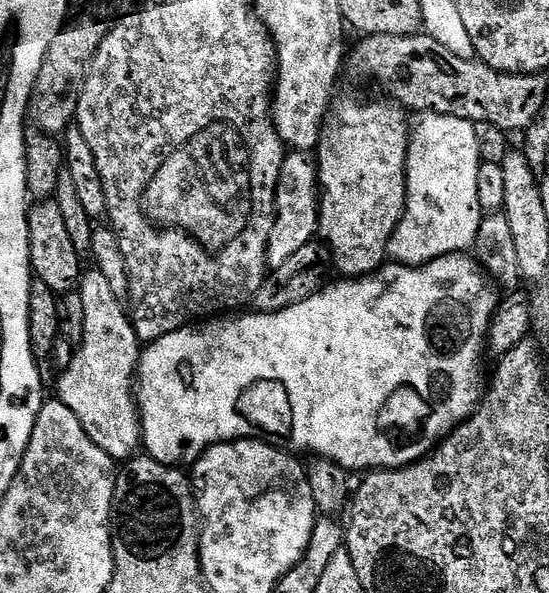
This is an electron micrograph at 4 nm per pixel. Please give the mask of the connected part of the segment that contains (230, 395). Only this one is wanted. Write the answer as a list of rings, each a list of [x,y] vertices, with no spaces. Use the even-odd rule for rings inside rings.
[[[459,252],[457,254],[444,254],[441,258],[430,258],[423,264],[423,266],[412,266],[409,264],[402,264],[403,266],[390,266],[391,264],[386,264],[381,267],[377,272],[365,277],[365,278],[355,278],[353,280],[338,280],[338,283],[335,286],[327,285],[325,288],[318,291],[318,293],[314,294],[308,300],[304,300],[300,304],[292,304],[292,308],[284,308],[284,312],[274,312],[272,314],[260,314],[257,312],[249,312],[250,314],[242,314],[246,312],[238,312],[233,316],[214,316],[209,320],[199,321],[197,324],[187,324],[185,326],[180,327],[178,330],[174,330],[171,334],[165,334],[163,338],[157,338],[155,342],[149,343],[141,351],[140,357],[138,359],[138,369],[136,371],[136,406],[140,411],[140,427],[142,429],[142,437],[140,439],[141,445],[146,446],[145,453],[157,460],[157,462],[162,462],[166,466],[177,467],[178,462],[186,462],[189,463],[191,460],[198,457],[199,454],[203,454],[209,446],[214,446],[218,442],[232,442],[239,438],[253,438],[255,437],[256,430],[254,430],[254,426],[259,426],[260,429],[263,430],[261,433],[266,436],[274,436],[270,434],[278,434],[277,441],[282,444],[286,444],[286,441],[290,438],[290,426],[286,422],[290,422],[294,418],[294,422],[298,427],[294,430],[294,442],[299,446],[300,449],[306,450],[314,450],[315,455],[324,457],[324,458],[333,458],[335,462],[338,463],[339,466],[343,468],[351,468],[350,466],[354,466],[357,462],[363,462],[364,465],[370,466],[366,468],[397,468],[400,466],[406,466],[409,462],[415,462],[419,458],[423,457],[424,449],[422,450],[422,445],[425,444],[426,438],[431,444],[437,443],[439,439],[441,439],[444,435],[448,434],[450,430],[454,428],[459,422],[466,421],[467,418],[470,417],[471,414],[478,407],[478,403],[482,400],[482,395],[484,393],[484,378],[482,382],[482,366],[478,361],[481,360],[482,354],[481,350],[484,350],[484,339],[487,337],[488,331],[490,329],[490,319],[493,318],[494,312],[496,309],[496,297],[494,298],[494,294],[490,291],[491,283],[488,281],[487,275],[483,273],[480,269],[479,263],[475,261],[473,257],[467,256],[465,253]],[[422,278],[430,278],[430,280],[438,280],[440,282],[440,286],[442,288],[446,288],[444,292],[446,294],[452,294],[452,296],[456,296],[456,298],[460,298],[452,308],[448,308],[446,312],[442,312],[440,316],[436,316],[436,320],[440,322],[444,322],[444,348],[440,348],[438,352],[434,352],[432,354],[432,358],[428,358],[430,354],[428,354],[428,348],[426,348],[426,344],[406,344],[406,342],[422,342],[422,332],[410,332],[408,330],[408,336],[406,336],[406,312],[408,312],[408,302],[406,300],[402,300],[400,302],[400,296],[402,294],[406,294],[406,288],[420,288],[422,286]],[[346,417],[350,418],[359,418],[362,421],[362,426],[357,426],[354,422],[346,422]]]

